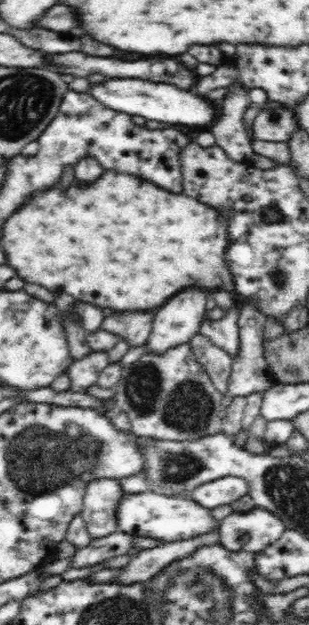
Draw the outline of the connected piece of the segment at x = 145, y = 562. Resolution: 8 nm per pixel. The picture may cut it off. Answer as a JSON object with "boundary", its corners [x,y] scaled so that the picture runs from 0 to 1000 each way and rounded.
{"boundary":[[[699,845],[693,851],[667,851],[608,864],[570,864],[489,878],[460,878],[427,888],[427,896],[392,910],[369,930],[408,938],[440,931],[479,931],[557,899],[615,891],[638,877],[706,869],[709,850]]]}

